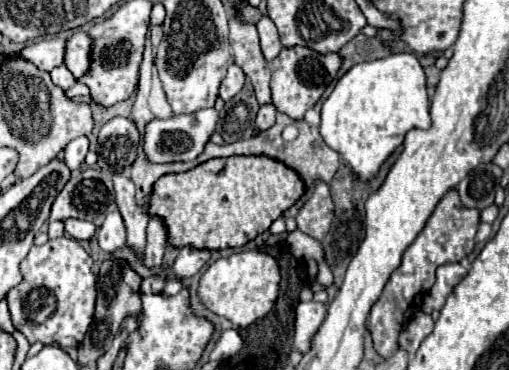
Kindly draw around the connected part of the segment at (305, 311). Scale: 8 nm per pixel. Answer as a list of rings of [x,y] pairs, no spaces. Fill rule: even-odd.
[[[298,302],[296,328],[294,328],[294,348],[296,350],[300,350],[302,354],[308,352],[310,338],[320,328],[324,316],[326,316],[326,304],[318,304],[318,302],[302,304],[302,302]]]

